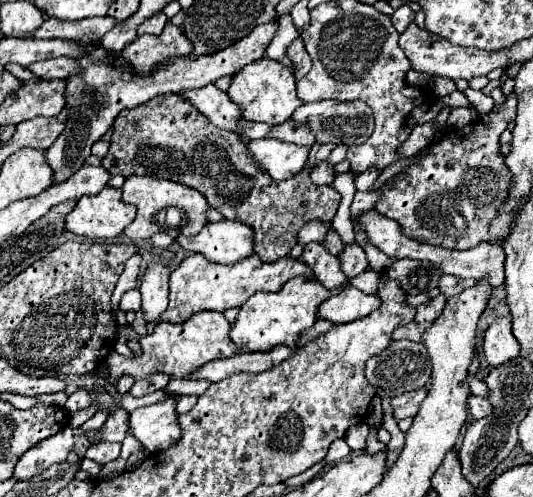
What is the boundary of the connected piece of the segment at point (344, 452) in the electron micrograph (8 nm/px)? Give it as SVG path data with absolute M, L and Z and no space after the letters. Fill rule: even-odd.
M338 438L338 440L334 440L334 442L330 444L330 450L328 450L324 462L326 462L326 464L332 464L332 462L338 462L338 460L342 460L342 458L346 458L346 456L348 456L348 444L346 444L342 438Z

